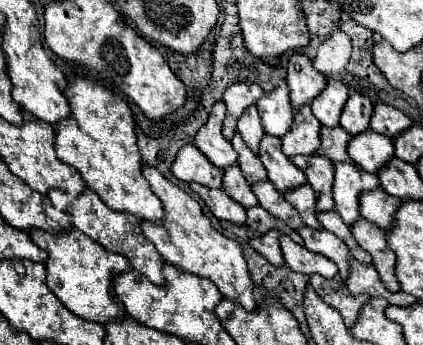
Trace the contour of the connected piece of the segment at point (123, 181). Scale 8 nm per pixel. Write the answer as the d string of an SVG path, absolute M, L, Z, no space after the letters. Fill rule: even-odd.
M84 75L68 79L64 95L72 111L70 117L58 121L54 127L56 155L66 165L76 167L84 183L98 193L98 197L110 205L110 209L126 211L138 219L160 223L164 215L162 203L142 177L142 157L136 145L134 119L126 101L106 89L98 79Z

